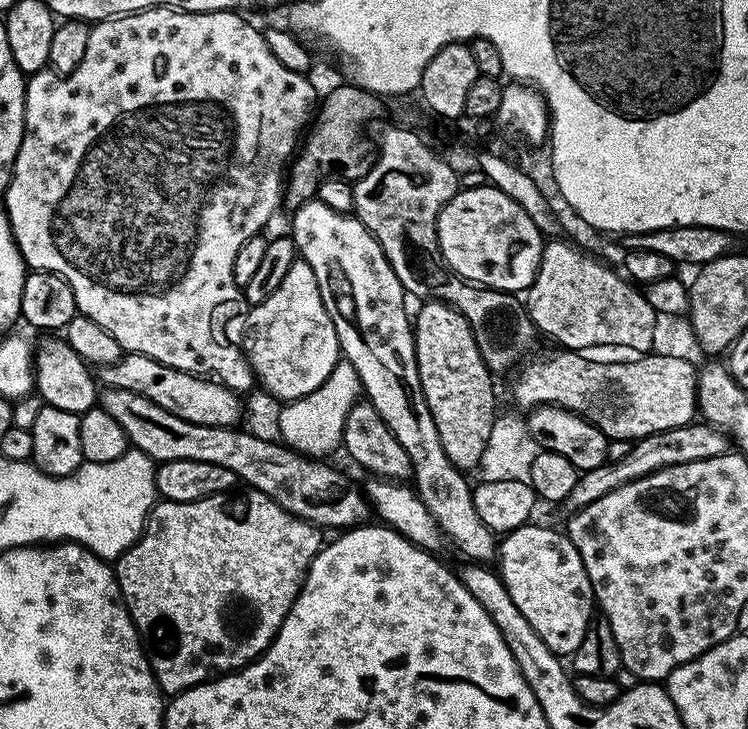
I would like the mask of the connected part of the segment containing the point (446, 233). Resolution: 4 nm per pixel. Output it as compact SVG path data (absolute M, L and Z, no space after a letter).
M495 186L457 192L456 196L450 198L450 202L446 202L446 206L438 214L436 233L444 262L457 276L471 283L486 288L496 288L500 292L509 294L523 293L532 285L546 243L538 226L534 226L530 214L526 214L526 210L522 210L522 206L514 202L514 198L510 198Z

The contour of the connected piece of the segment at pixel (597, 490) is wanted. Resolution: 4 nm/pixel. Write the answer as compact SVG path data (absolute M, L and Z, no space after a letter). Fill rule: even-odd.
M693 422L686 426L662 430L658 434L650 434L646 438L635 441L630 454L627 454L626 458L614 462L605 462L594 470L581 472L578 478L578 486L574 486L574 490L570 490L566 507L569 508L569 513L575 514L580 509L590 506L590 502L598 502L598 498L618 490L618 486L626 486L628 482L634 482L638 478L649 476L670 466L718 458L729 451L729 448L729 437L713 428L711 424L703 422Z

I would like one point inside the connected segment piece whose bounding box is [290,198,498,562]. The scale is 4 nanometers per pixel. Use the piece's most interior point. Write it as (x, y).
(361, 293)

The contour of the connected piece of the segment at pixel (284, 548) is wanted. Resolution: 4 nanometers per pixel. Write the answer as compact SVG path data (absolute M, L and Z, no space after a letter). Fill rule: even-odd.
M236 490L231 494L223 492L194 502L170 502L161 499L153 504L140 539L135 540L122 553L120 559L115 561L114 571L120 587L120 596L132 616L132 624L136 627L136 634L140 638L148 664L152 667L152 676L156 679L156 685L160 687L161 693L169 697L179 696L180 693L213 679L217 674L239 672L240 669L263 656L278 634L282 622L288 617L288 612L296 601L296 595L304 587L304 578L308 575L312 559L319 554L322 547L322 539L320 540L322 532L317 525L290 514L285 508L278 506L274 498L266 498L266 494L255 490L240 491Z

